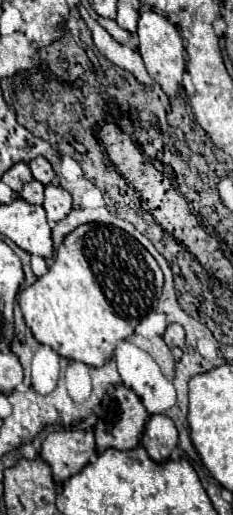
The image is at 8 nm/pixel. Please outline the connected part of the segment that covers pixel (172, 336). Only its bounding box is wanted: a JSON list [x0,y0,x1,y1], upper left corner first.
[164,323,184,347]

